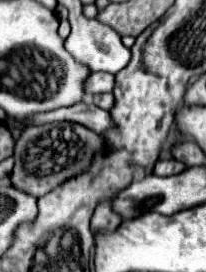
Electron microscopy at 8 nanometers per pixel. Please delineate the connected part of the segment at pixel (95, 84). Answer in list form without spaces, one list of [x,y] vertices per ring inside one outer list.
[[[91,73],[89,79],[85,81],[85,93],[95,95],[95,93],[107,93],[113,91],[115,85],[115,77],[111,73]]]

